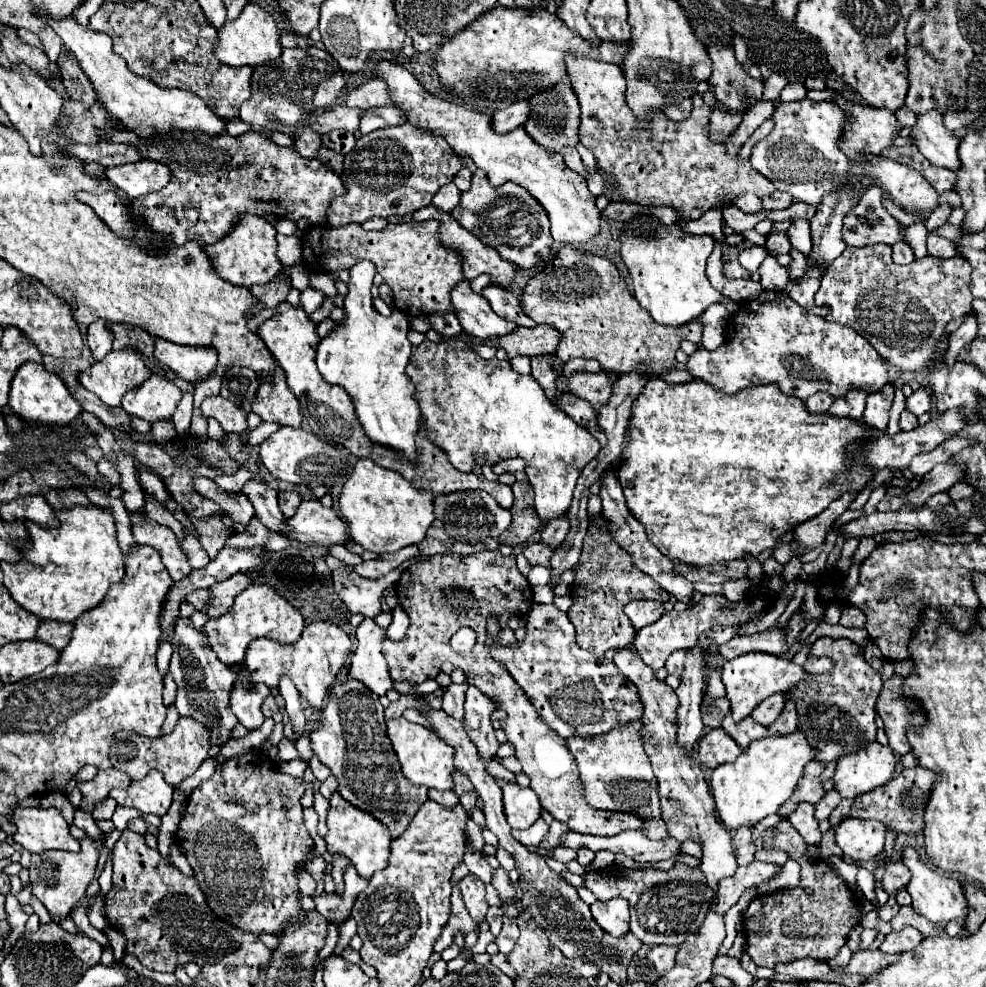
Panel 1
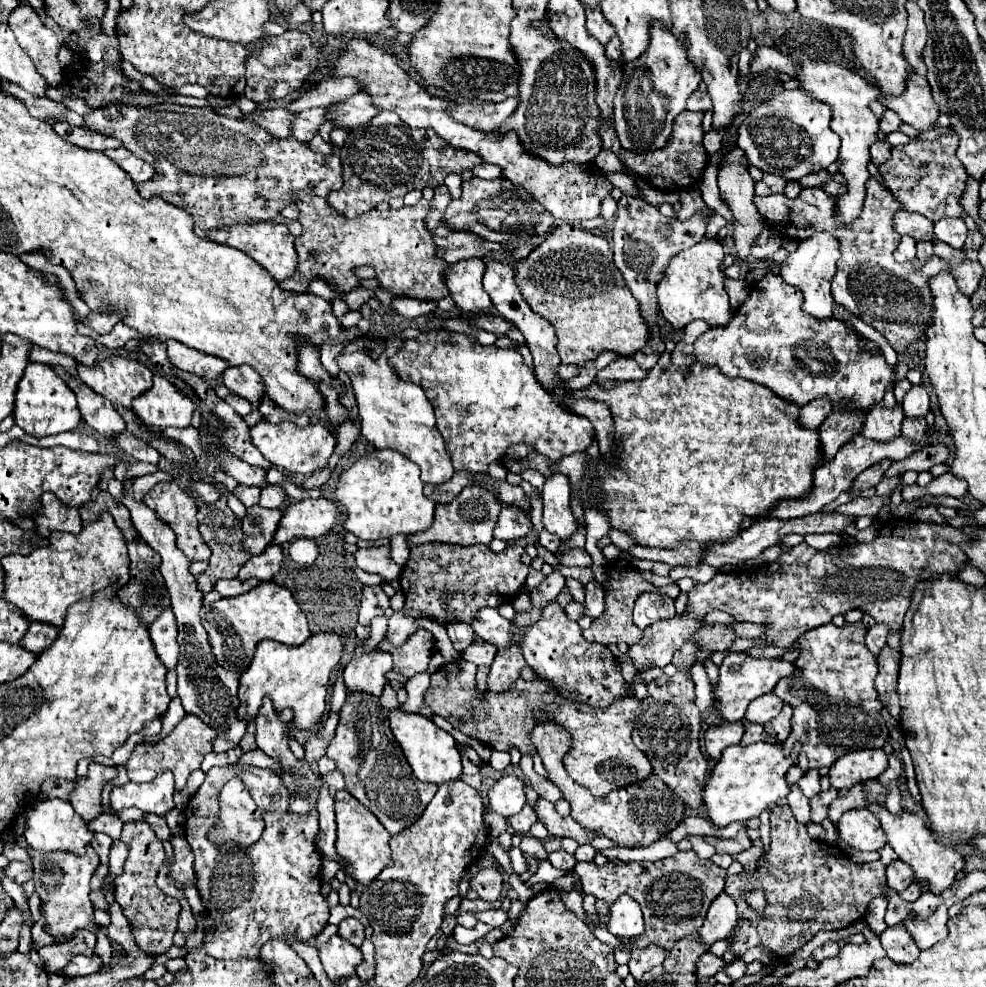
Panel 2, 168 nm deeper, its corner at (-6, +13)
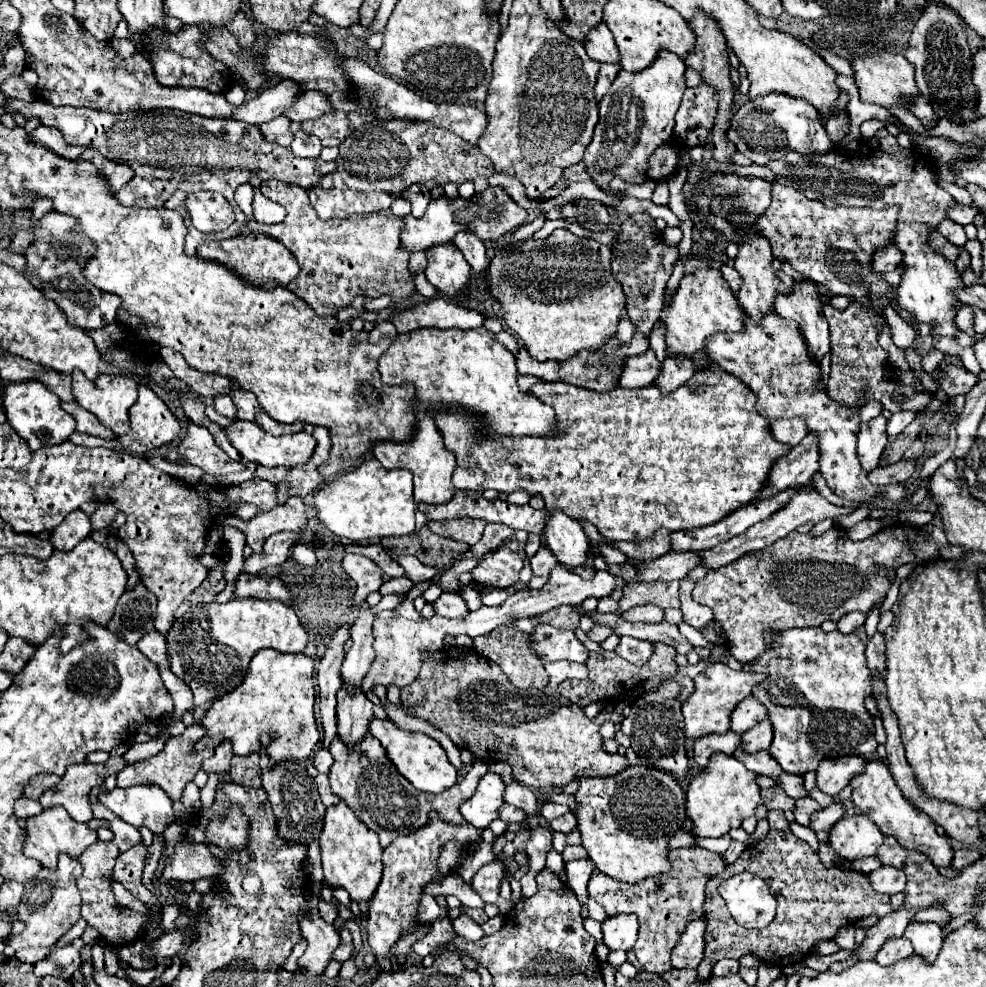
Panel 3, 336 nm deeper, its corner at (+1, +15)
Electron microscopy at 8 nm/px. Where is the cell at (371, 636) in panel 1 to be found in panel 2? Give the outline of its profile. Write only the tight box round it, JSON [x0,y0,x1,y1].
[343,640,393,696]

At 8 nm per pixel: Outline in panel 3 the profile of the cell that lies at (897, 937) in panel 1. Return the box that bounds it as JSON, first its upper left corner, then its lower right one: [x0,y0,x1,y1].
[876,938,914,966]

